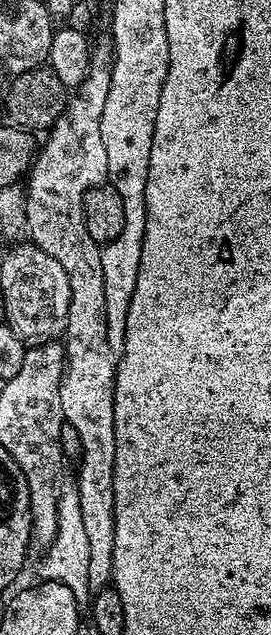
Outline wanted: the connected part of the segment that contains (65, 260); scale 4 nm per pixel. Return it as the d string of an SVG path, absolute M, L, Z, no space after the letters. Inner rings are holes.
M105 32L104 35L90 47L91 63L88 68L87 75L78 86L77 93L67 103L67 108L63 115L56 120L54 126L51 127L46 135L47 143L42 143L41 149L38 151L37 157L29 171L27 182L27 230L31 233L30 241L34 245L41 247L45 252L49 252L49 256L53 256L53 260L57 260L57 264L61 264L61 268L65 268L65 276L69 276L69 320L67 321L67 333L65 335L65 361L63 364L63 379L61 380L61 412L63 413L66 425L75 429L75 434L79 437L79 446L83 449L83 455L79 458L79 483L74 485L78 494L78 500L81 504L81 520L85 523L85 536L89 540L89 584L88 591L94 592L102 590L112 585L115 577L114 572L114 532L115 532L115 509L113 508L113 460L117 460L117 432L115 431L115 421L113 420L113 404L115 403L115 368L117 365L117 350L111 347L111 334L109 323L107 321L107 309L105 308L105 276L101 272L101 256L103 255L100 243L93 240L93 236L89 236L89 228L85 228L85 212L83 211L83 194L89 192L89 188L104 185L108 181L107 176L107 157L105 156L105 144L101 141L101 112L105 112L105 98L109 93L111 67L115 59L115 45L112 42L110 33Z

